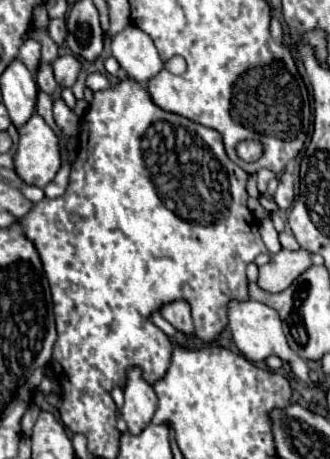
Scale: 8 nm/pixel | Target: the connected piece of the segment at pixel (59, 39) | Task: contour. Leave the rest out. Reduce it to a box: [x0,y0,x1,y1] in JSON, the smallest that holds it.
[49,19,67,45]

